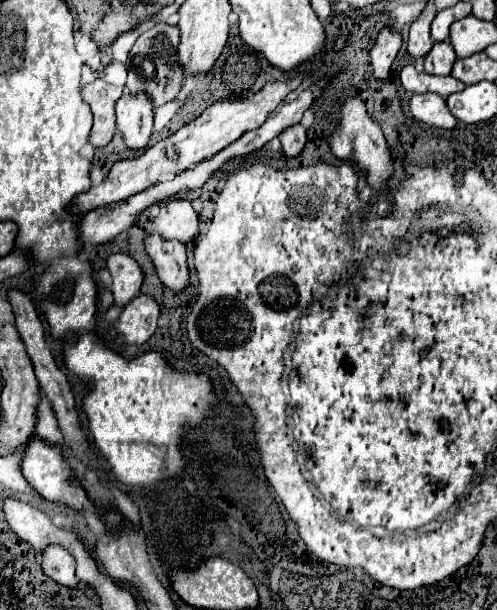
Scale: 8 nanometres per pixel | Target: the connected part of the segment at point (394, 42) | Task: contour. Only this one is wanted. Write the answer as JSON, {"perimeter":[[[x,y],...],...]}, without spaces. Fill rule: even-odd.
{"perimeter":[[[385,25],[379,31],[377,41],[371,49],[371,65],[373,65],[373,75],[377,79],[385,79],[389,75],[391,63],[393,63],[395,55],[399,53],[401,43],[403,43],[401,33],[397,33],[391,25]]]}

